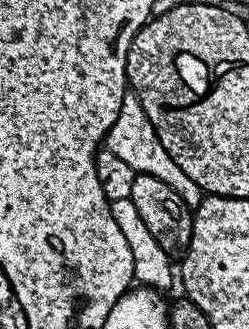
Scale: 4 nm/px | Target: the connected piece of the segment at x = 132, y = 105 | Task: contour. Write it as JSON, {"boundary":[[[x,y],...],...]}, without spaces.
{"boundary":[[[127,93],[123,97],[119,117],[115,117],[115,125],[111,125],[104,146],[111,153],[115,153],[115,156],[119,157],[124,164],[131,165],[131,169],[136,174],[159,177],[159,181],[171,185],[171,189],[175,189],[175,193],[179,193],[179,197],[183,197],[183,201],[190,209],[195,209],[201,204],[203,198],[201,187],[195,185],[195,181],[191,181],[191,177],[187,177],[187,173],[183,173],[183,169],[179,169],[179,165],[175,165],[175,161],[171,161],[171,153],[167,153],[167,149],[163,149],[163,141],[159,141],[151,121],[147,121],[147,113],[143,113],[143,105],[139,105],[136,95]]]}

